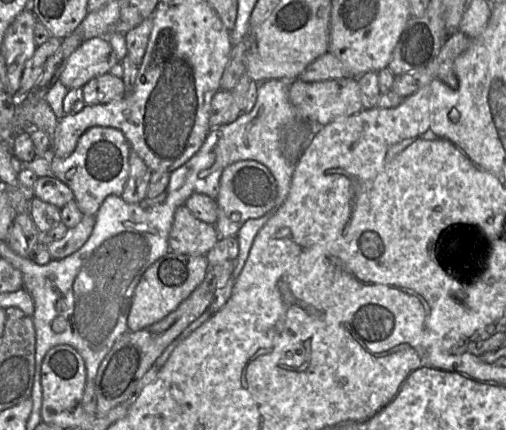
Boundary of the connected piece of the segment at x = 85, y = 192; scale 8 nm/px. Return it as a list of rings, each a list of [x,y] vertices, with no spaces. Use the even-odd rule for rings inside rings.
[[[94,126],[79,137],[69,156],[57,157],[50,151],[48,158],[53,176],[72,190],[81,213],[95,216],[107,196],[121,196],[129,176],[130,151],[131,147],[120,130]]]

